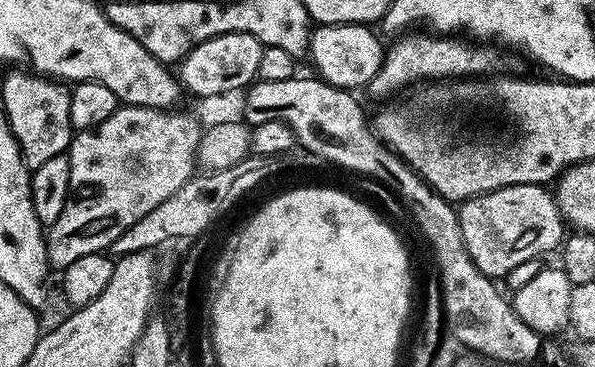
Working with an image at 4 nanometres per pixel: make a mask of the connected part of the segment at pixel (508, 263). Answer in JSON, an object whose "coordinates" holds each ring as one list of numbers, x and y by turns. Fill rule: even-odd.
{"coordinates":[[514,184,470,198,458,210,466,248,474,264,493,280,503,279,526,260,543,259,566,238,566,223,547,185]]}

